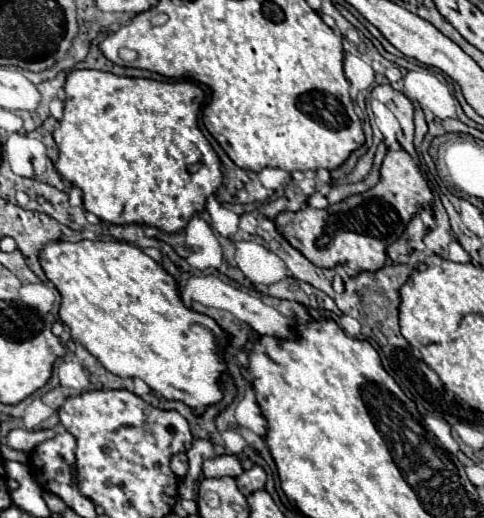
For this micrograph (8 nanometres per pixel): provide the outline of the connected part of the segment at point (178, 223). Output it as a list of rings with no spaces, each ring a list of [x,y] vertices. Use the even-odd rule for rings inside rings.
[[[74,69],[66,77],[66,103],[64,103],[64,117],[59,121],[59,127],[54,131],[54,139],[60,149],[60,157],[54,163],[56,171],[70,181],[74,187],[82,191],[84,209],[94,213],[100,221],[112,223],[112,225],[154,225],[166,233],[182,231],[194,213],[200,213],[206,205],[206,197],[212,195],[222,185],[222,169],[220,159],[216,151],[212,149],[210,141],[204,137],[204,133],[198,129],[198,113],[200,105],[204,101],[204,91],[200,85],[192,81],[156,81],[156,79],[134,79],[134,77],[118,77],[114,73],[106,71],[94,71],[94,69]],[[196,165],[196,173],[190,173],[190,167]]]

